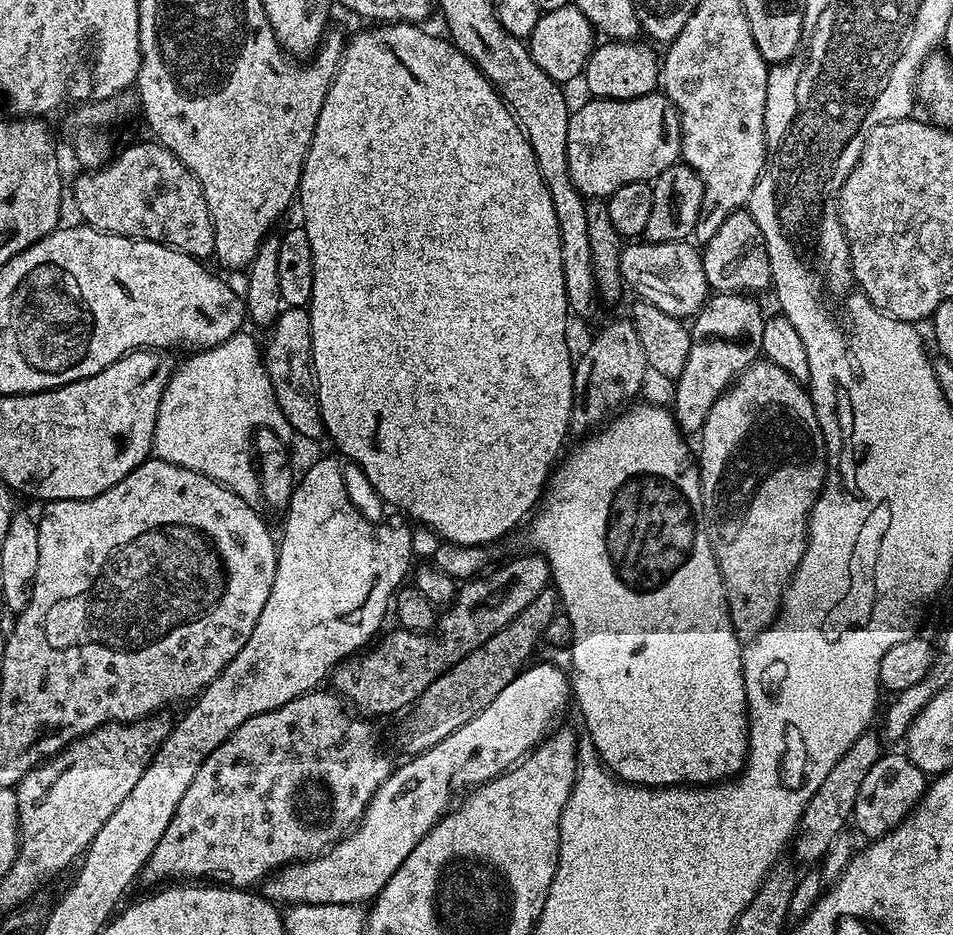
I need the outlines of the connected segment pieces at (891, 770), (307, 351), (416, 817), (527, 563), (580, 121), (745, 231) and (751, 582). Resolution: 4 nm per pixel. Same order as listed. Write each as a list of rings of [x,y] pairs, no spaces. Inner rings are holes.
[[[885,751],[884,755],[870,766],[866,778],[858,790],[858,798],[854,802],[852,820],[854,828],[865,836],[865,841],[871,842],[882,838],[894,830],[906,817],[916,809],[916,803],[924,797],[926,773],[918,770],[914,762],[903,751]]]
[[[285,307],[267,336],[268,345],[265,343],[262,348],[264,369],[270,378],[275,407],[278,409],[279,415],[284,415],[285,422],[298,435],[305,436],[308,440],[316,440],[319,436],[323,437],[325,435],[324,423],[320,413],[320,403],[316,397],[316,377],[312,371],[312,323],[309,309]]]
[[[549,662],[542,664],[533,663],[531,666],[525,667],[510,682],[510,686],[506,686],[498,693],[498,698],[494,698],[494,702],[490,702],[490,706],[486,706],[486,710],[482,710],[482,714],[474,714],[474,718],[470,718],[470,722],[466,722],[466,726],[458,726],[458,730],[454,730],[454,734],[450,734],[446,738],[442,738],[442,742],[438,742],[430,750],[415,753],[404,765],[393,767],[391,775],[388,776],[386,782],[382,782],[382,786],[378,786],[378,790],[370,798],[368,809],[364,811],[364,818],[348,833],[343,836],[340,841],[333,844],[331,848],[322,856],[316,856],[313,860],[301,860],[298,864],[285,864],[278,872],[273,872],[267,877],[262,884],[262,895],[264,899],[275,902],[280,906],[291,906],[293,904],[358,904],[363,905],[364,900],[367,902],[375,901],[376,895],[386,886],[386,882],[390,882],[390,878],[394,878],[394,870],[398,870],[398,866],[402,866],[402,862],[406,862],[406,858],[410,858],[410,850],[414,850],[414,846],[418,846],[418,842],[422,842],[422,838],[426,838],[429,830],[439,822],[441,816],[447,816],[453,807],[452,788],[464,788],[469,784],[469,789],[475,790],[482,784],[489,784],[495,776],[502,776],[509,768],[513,768],[515,764],[520,763],[532,749],[539,746],[544,737],[549,735],[561,723],[560,719],[564,716],[564,711],[568,708],[568,699],[573,699],[574,684],[570,679],[569,673],[565,669],[557,668]]]
[[[539,554],[531,555],[520,556],[497,572],[489,571],[461,583],[456,600],[439,617],[440,640],[435,640],[435,635],[432,634],[395,630],[389,636],[381,635],[377,648],[369,647],[355,658],[336,665],[330,676],[335,695],[368,718],[388,716],[391,712],[403,713],[411,709],[426,686],[430,686],[430,682],[434,682],[452,665],[466,658],[466,654],[490,642],[494,634],[510,626],[510,622],[518,619],[534,602],[534,598],[538,598],[538,594],[549,587],[552,571],[548,559]]]
[[[651,92],[629,100],[588,98],[568,117],[568,165],[570,178],[585,198],[607,198],[630,182],[651,182],[658,174],[679,161],[681,150],[680,113],[662,92]]]
[[[747,210],[732,212],[726,222],[718,229],[718,234],[703,245],[704,273],[708,279],[708,287],[713,293],[742,292],[760,294],[772,282],[770,270],[770,254],[766,250],[766,238],[762,238],[762,230],[758,230],[758,222],[754,222],[752,213]]]
[[[761,358],[749,366],[741,376],[736,377],[736,381],[720,395],[718,402],[714,402],[714,406],[710,406],[710,414],[706,414],[706,422],[700,427],[698,439],[700,439],[698,467],[702,520],[703,523],[704,520],[708,523],[706,535],[712,547],[718,570],[722,574],[732,625],[741,641],[747,642],[753,640],[758,634],[762,634],[776,621],[776,616],[780,613],[780,602],[784,599],[784,589],[792,581],[792,575],[796,572],[798,562],[802,562],[804,547],[808,545],[808,515],[812,513],[814,502],[820,496],[820,491],[826,487],[826,481],[829,479],[824,435],[816,417],[816,408],[812,405],[809,389],[801,381],[786,374],[786,370],[782,370],[780,366],[774,366],[768,360]]]

